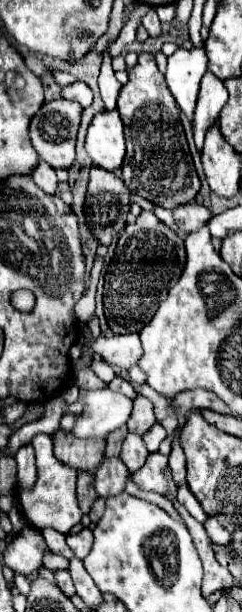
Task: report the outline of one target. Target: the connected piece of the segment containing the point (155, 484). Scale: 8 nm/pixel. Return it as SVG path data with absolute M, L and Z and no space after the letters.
M155 452L147 458L145 466L141 470L137 470L131 478L141 490L153 490L153 492L159 492L165 496L167 494L167 480L163 474L165 466L167 466L167 456Z

